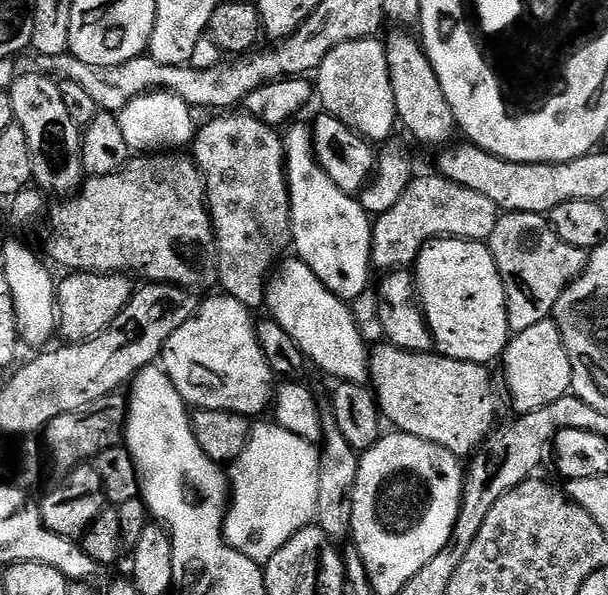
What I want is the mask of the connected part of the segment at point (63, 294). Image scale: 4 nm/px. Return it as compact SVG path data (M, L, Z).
M71 271L66 274L64 281L60 280L57 285L57 329L60 334L64 333L68 342L88 341L97 335L101 335L111 326L113 319L121 315L121 311L131 302L133 292L132 278L122 273L81 273Z

